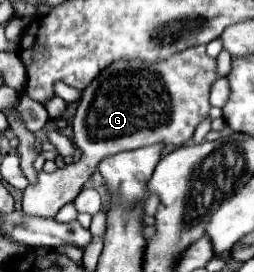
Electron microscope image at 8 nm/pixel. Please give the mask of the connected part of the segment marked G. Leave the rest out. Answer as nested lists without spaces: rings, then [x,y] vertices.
[[[205,46],[187,48],[179,54],[169,56],[167,60],[159,60],[159,62],[143,62],[139,58],[111,62],[81,92],[81,100],[77,104],[77,114],[73,118],[73,142],[81,150],[81,160],[75,164],[67,164],[65,168],[57,168],[52,173],[39,172],[37,182],[33,186],[27,186],[27,190],[23,192],[23,212],[27,216],[55,218],[55,214],[65,204],[75,200],[75,196],[79,194],[83,184],[93,176],[93,172],[99,168],[99,162],[107,156],[113,156],[113,154],[119,154],[125,150],[151,146],[157,142],[163,142],[167,146],[185,144],[193,136],[197,124],[207,116],[209,90],[217,78],[221,78],[217,74],[217,60],[207,56]]]

